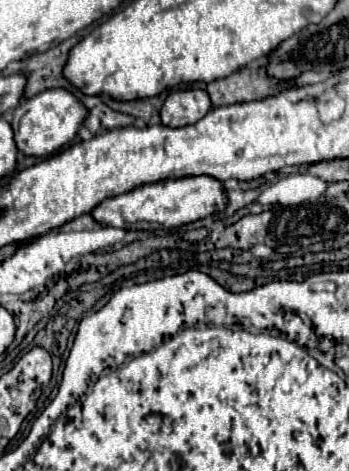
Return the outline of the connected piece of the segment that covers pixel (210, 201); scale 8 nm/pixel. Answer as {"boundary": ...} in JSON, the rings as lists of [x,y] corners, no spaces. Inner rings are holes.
{"boundary":[[[179,177],[169,181],[145,183],[129,193],[121,193],[117,197],[109,197],[93,209],[95,221],[121,229],[139,229],[139,231],[155,231],[155,229],[171,229],[179,225],[193,223],[207,215],[225,211],[227,193],[221,181],[215,177]]]}

